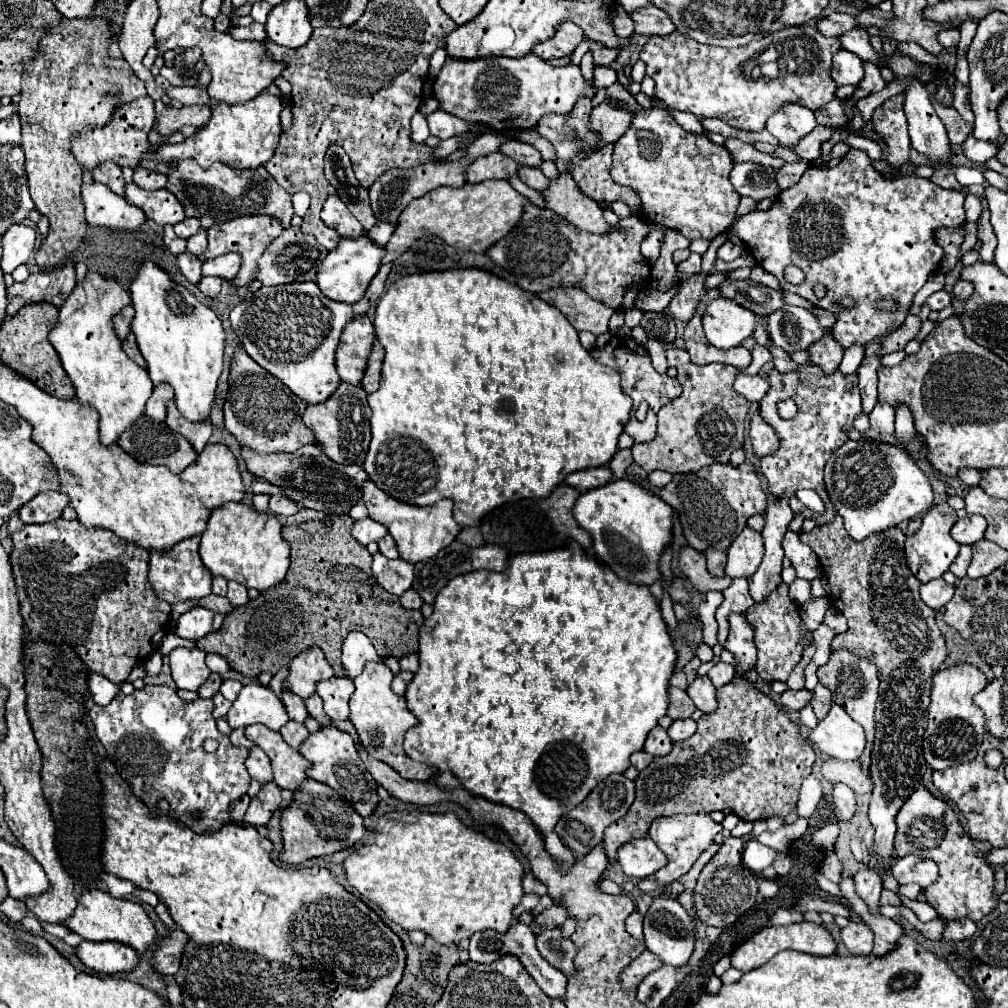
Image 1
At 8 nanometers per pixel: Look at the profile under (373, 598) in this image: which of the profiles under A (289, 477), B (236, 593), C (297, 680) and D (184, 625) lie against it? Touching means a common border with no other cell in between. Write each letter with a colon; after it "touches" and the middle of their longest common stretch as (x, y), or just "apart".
A: touches (339, 514)
B: touches (243, 604)
C: touches (321, 652)
D: touches (204, 636)

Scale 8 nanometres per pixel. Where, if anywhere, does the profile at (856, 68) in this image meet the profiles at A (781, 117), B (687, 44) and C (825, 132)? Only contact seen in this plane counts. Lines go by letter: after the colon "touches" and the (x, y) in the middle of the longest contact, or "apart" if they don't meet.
A: apart
B: touches (831, 69)
C: apart

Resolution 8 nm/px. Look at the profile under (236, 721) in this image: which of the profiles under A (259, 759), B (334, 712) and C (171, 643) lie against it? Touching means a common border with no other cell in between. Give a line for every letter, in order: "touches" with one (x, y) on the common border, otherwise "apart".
A: apart
B: apart
C: apart

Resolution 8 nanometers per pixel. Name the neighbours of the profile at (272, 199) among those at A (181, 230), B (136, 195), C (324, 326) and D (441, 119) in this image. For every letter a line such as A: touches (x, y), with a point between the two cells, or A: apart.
A: touches (197, 220)
B: touches (177, 200)
C: apart
D: apart

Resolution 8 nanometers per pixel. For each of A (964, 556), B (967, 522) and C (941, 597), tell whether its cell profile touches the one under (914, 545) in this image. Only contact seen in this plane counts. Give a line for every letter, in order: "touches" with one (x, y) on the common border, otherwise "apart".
A: touches (955, 557)
B: touches (951, 533)
C: touches (930, 580)

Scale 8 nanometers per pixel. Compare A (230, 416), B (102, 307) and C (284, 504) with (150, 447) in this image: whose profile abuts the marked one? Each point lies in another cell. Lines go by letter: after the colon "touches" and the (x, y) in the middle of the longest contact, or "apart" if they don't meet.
A: apart
B: touches (130, 427)
C: apart

